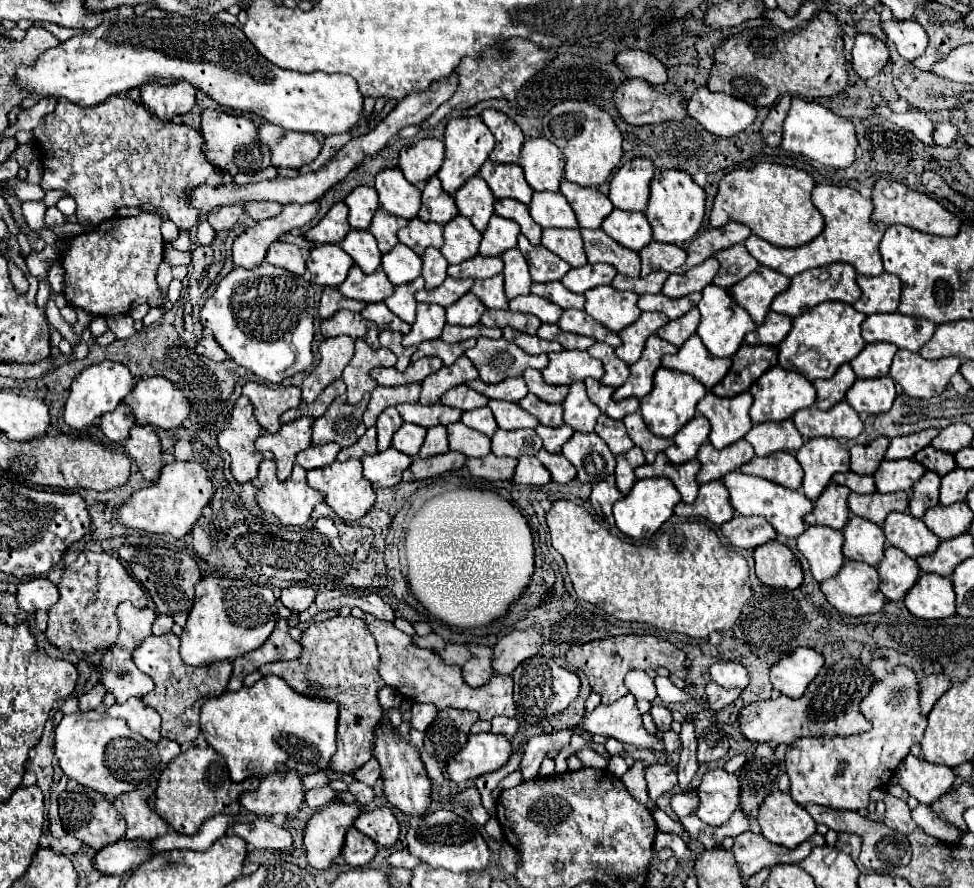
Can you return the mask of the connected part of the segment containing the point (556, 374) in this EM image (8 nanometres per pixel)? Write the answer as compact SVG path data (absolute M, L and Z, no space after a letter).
M560 351L550 353L550 363L542 371L544 381L550 385L570 385L574 381L584 381L586 377L600 379L604 375L604 367L598 359L590 357L588 351Z

